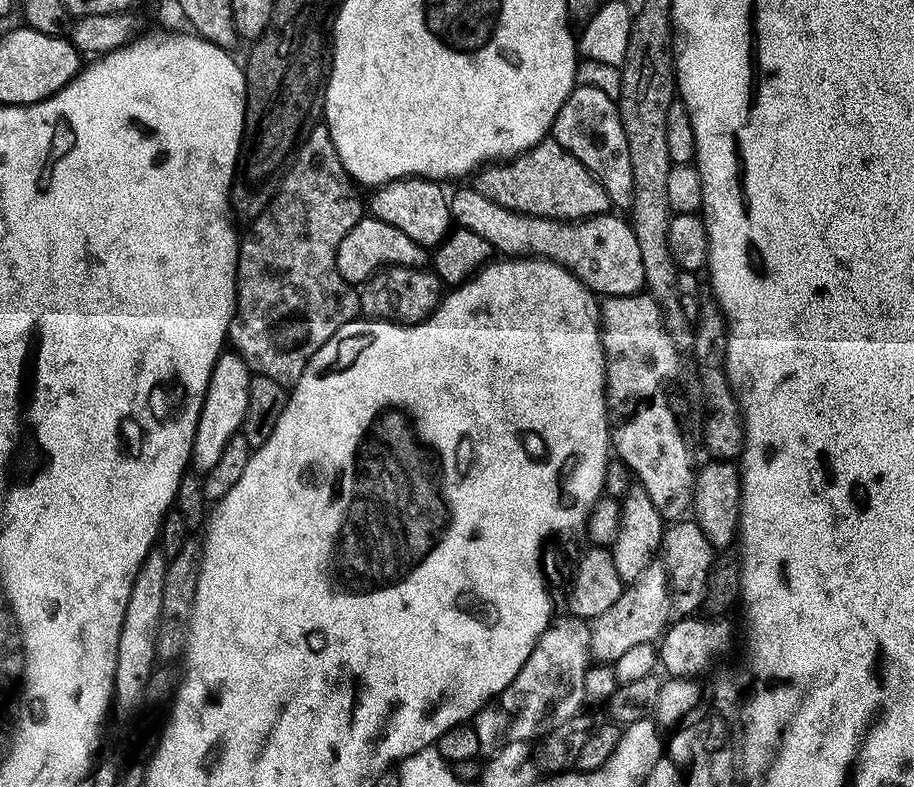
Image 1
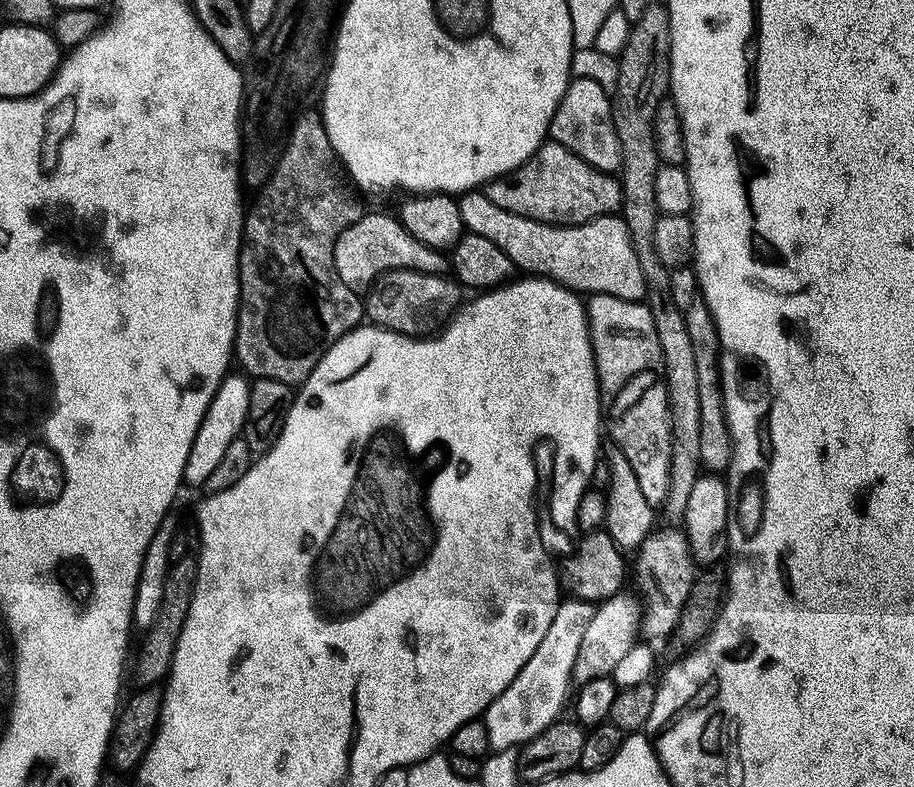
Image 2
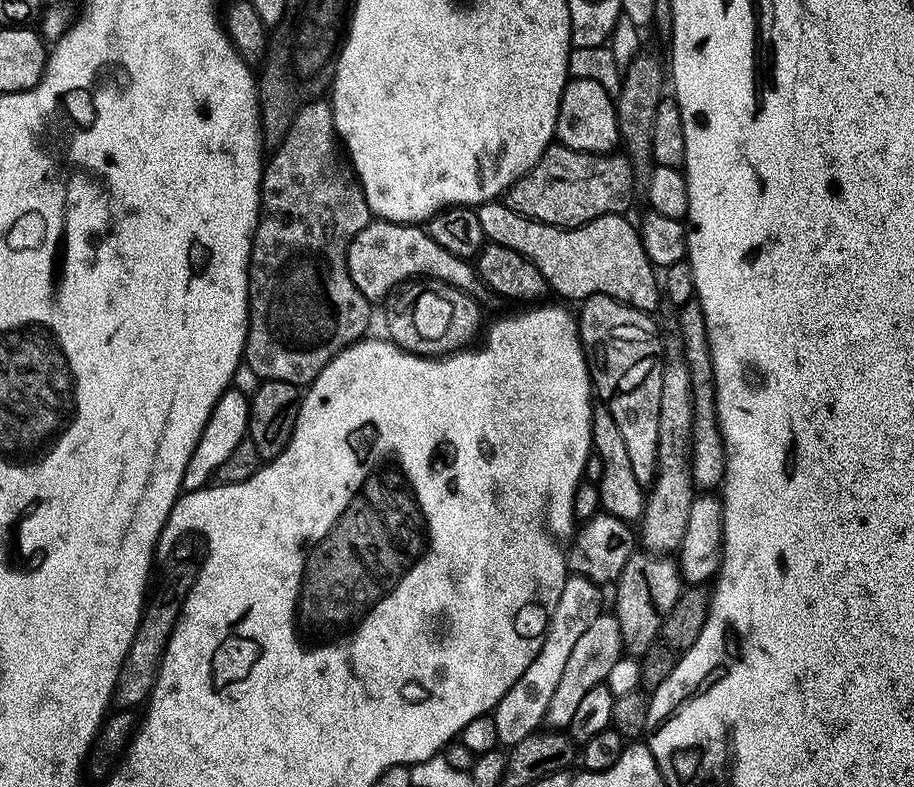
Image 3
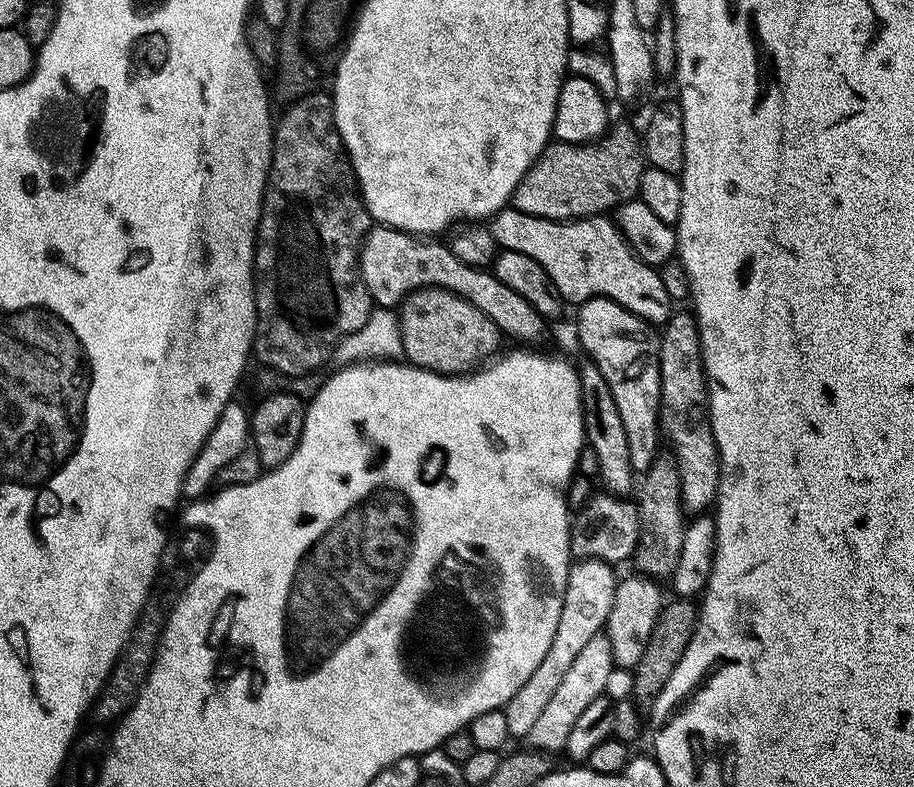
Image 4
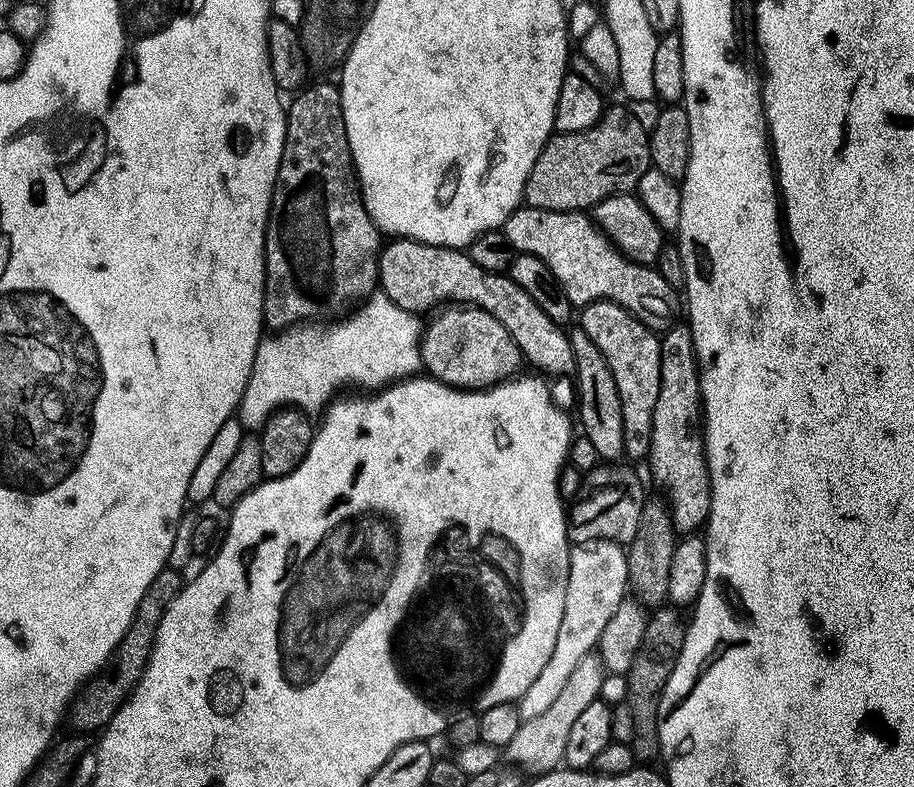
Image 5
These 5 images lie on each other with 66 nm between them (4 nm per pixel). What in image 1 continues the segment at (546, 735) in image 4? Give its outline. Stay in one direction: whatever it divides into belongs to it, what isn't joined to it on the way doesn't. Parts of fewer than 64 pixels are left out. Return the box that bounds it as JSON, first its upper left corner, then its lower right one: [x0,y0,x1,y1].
[590,562,670,662]

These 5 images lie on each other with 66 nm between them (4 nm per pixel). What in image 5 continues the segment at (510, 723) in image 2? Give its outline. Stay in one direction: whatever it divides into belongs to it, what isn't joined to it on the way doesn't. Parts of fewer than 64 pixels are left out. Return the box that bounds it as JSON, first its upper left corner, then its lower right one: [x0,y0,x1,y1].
[518,540,628,721]

